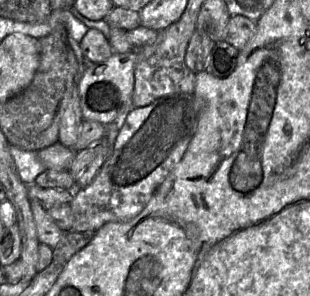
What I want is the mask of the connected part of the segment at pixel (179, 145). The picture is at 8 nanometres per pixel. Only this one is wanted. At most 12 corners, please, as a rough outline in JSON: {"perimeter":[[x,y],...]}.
{"perimeter":[[192,95],[133,107],[72,231],[134,218],[183,157]]}

